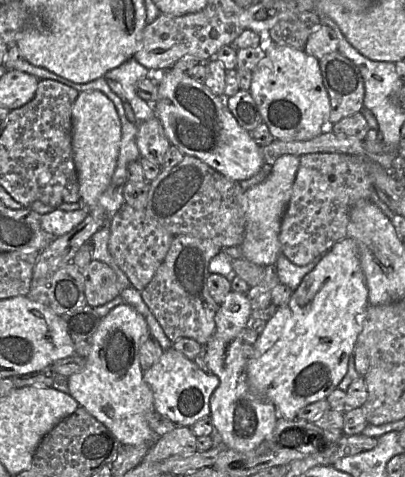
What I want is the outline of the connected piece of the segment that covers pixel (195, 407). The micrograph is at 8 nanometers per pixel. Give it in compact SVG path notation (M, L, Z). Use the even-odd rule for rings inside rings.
M173 347L164 350L159 360L144 371L143 378L153 393L155 412L177 426L191 427L210 415L210 398L219 385L219 378L211 372L204 372L193 360Z

